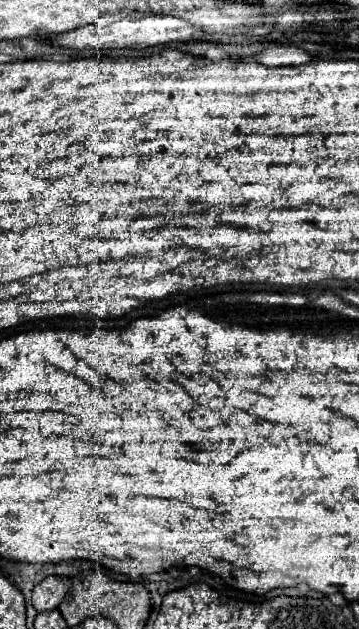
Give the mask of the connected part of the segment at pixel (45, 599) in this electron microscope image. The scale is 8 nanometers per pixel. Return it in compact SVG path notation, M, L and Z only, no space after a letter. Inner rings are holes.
M52 575L52 577L46 577L42 583L38 583L34 587L34 593L32 593L32 603L36 607L36 611L52 611L56 609L62 599L66 595L66 585L60 577Z

